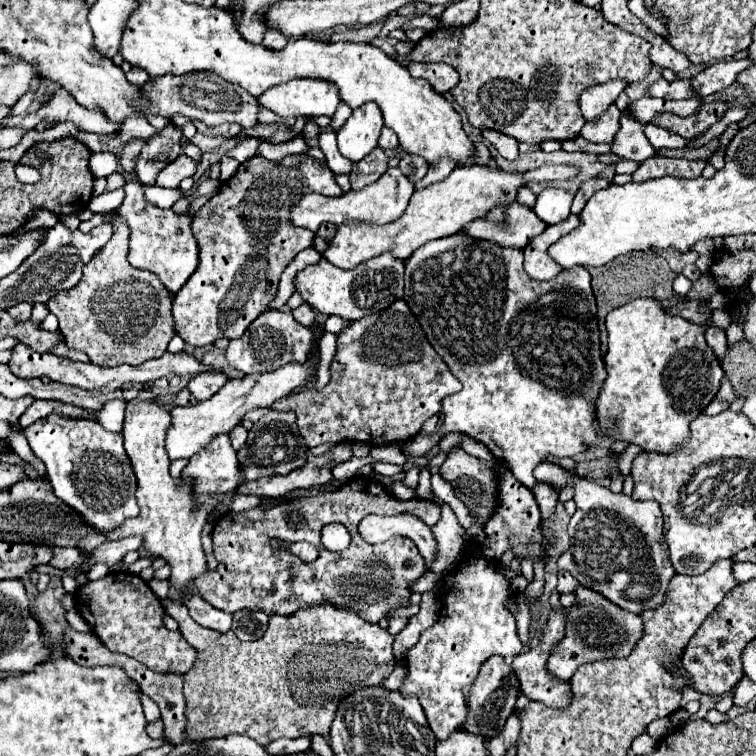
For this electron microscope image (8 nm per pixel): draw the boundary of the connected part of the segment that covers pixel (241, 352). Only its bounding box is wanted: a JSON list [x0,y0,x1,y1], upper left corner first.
[226,310,314,374]

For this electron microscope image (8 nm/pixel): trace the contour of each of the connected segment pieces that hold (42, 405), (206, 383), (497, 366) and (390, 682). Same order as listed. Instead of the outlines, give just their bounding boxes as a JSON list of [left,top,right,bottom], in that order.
[[18,400,86,428],[188,374,224,400],[402,234,606,488],[382,664,406,690]]

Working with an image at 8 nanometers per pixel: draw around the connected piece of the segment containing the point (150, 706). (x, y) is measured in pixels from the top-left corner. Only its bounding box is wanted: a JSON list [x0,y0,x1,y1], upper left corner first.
[138,690,158,722]

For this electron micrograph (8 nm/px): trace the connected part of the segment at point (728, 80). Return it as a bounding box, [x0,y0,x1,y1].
[692,58,754,96]

